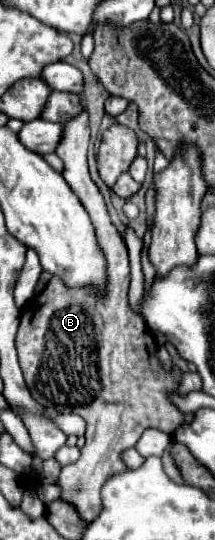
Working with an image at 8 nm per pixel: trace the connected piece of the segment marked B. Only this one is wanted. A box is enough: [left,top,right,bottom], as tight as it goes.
[17,104,185,522]

